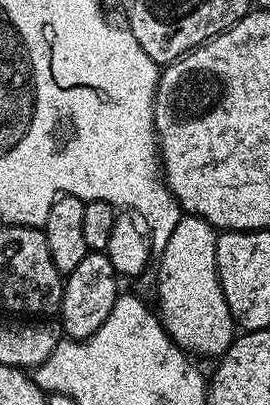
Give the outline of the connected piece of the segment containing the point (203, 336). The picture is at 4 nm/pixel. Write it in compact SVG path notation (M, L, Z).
M185 214L174 228L166 249L158 255L160 272L156 275L156 299L160 302L160 322L170 338L192 357L219 357L234 338L234 320L216 268L217 234L217 228L211 227L202 217Z

